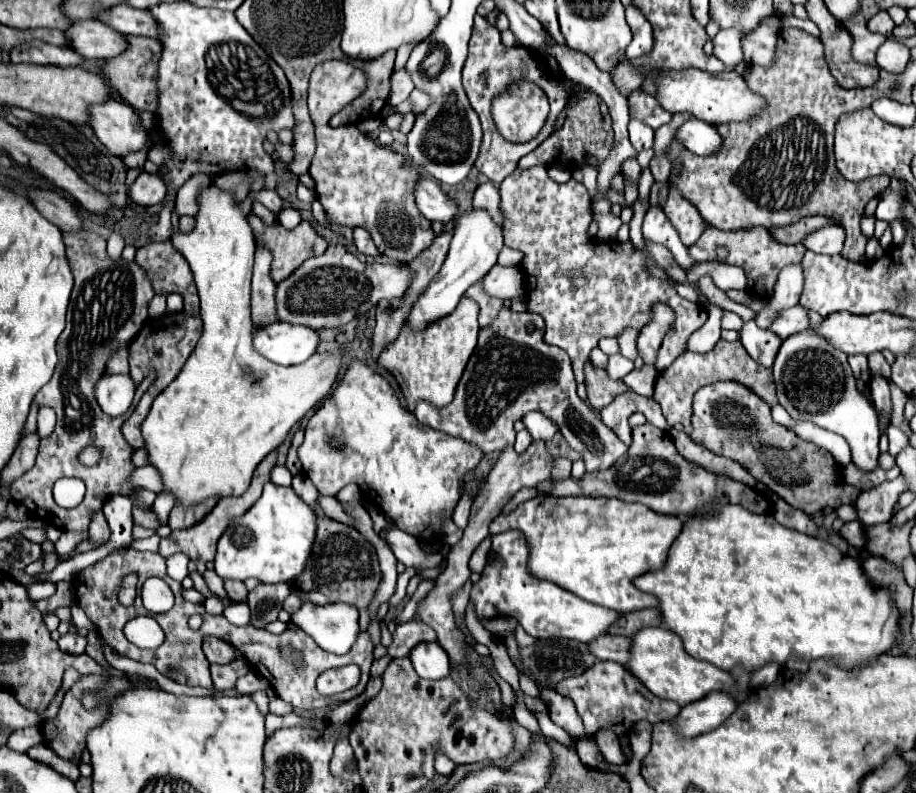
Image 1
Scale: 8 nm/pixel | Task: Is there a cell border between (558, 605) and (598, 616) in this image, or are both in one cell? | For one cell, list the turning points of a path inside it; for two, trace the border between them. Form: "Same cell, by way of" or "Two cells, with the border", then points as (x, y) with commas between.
Same cell, by way of (577, 611)

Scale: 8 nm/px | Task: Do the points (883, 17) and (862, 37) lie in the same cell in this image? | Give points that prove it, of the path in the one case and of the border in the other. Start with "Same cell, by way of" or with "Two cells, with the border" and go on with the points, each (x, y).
Two cells, with the border (874, 16), (871, 17), (871, 19), (869, 19), (869, 22), (867, 23), (869, 31), (872, 31), (874, 34), (885, 35), (885, 37), (888, 38)

